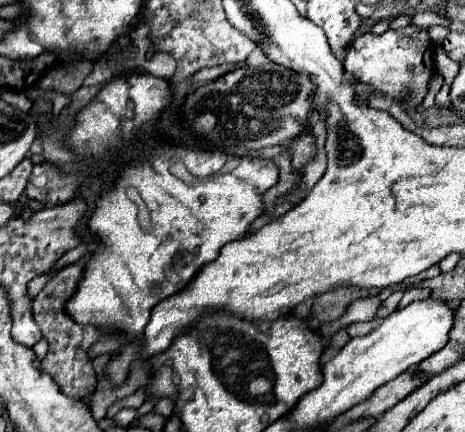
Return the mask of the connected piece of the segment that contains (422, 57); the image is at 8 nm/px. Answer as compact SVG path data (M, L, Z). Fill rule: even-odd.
M409 25L405 29L389 29L381 35L365 33L357 37L343 59L343 67L359 83L373 87L373 91L387 97L401 97L403 93L409 93L409 105L417 107L427 95L429 77L435 73L433 55L435 43L429 37L429 29Z

